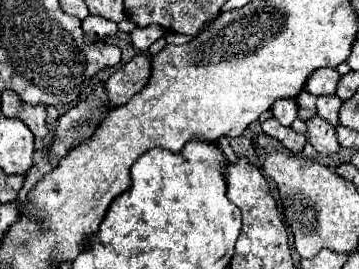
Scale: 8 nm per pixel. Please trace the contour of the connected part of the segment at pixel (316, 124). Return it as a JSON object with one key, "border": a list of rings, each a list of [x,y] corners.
{"border":[[[313,118],[307,122],[307,126],[309,126],[307,140],[313,144],[313,148],[319,154],[337,156],[341,152],[341,146],[335,138],[335,128],[329,122],[323,122],[321,118]]]}

